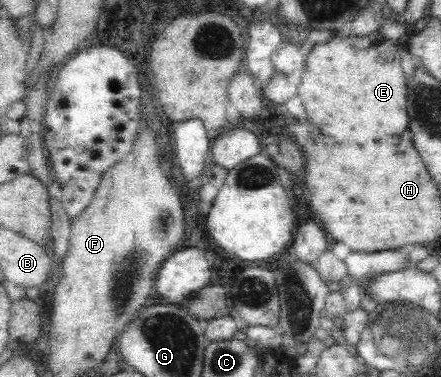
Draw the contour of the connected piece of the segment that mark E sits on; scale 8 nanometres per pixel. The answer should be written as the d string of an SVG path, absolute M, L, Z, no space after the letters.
M372 32L362 38L339 35L322 50L306 54L300 98L310 124L338 144L400 138L411 124L406 112L407 79L396 49L395 43Z

